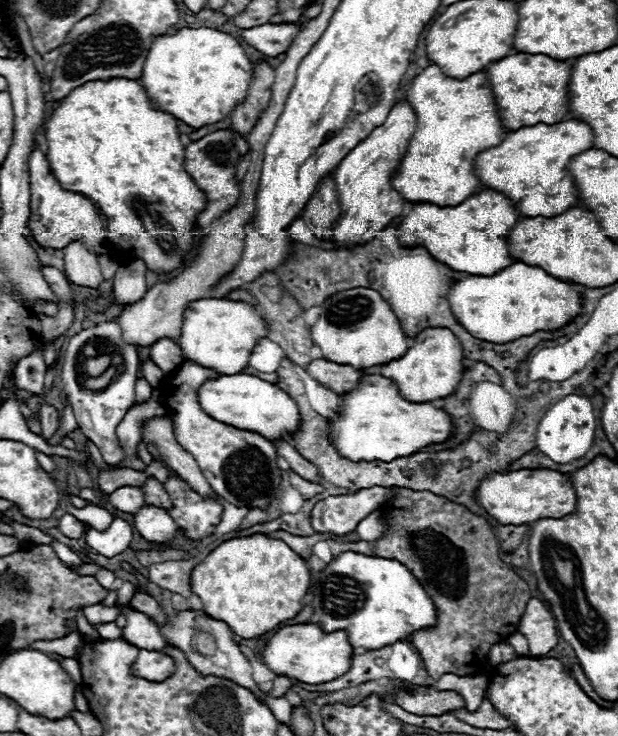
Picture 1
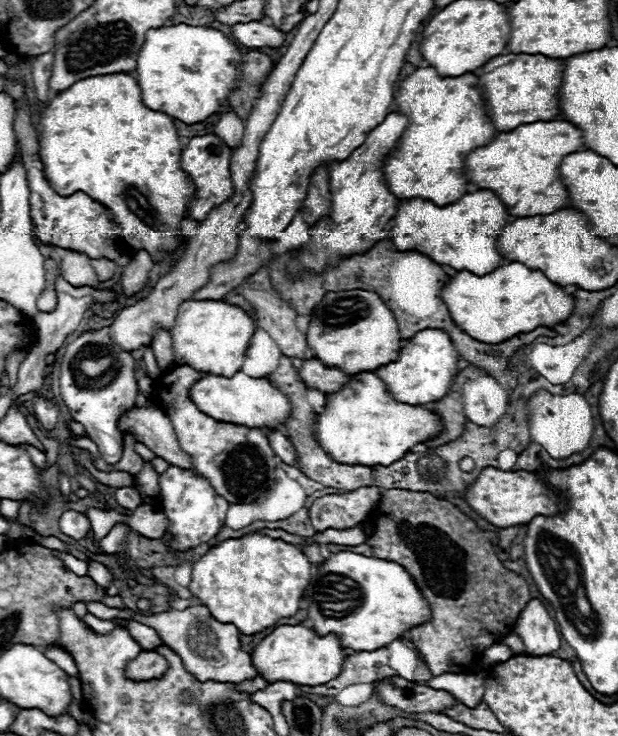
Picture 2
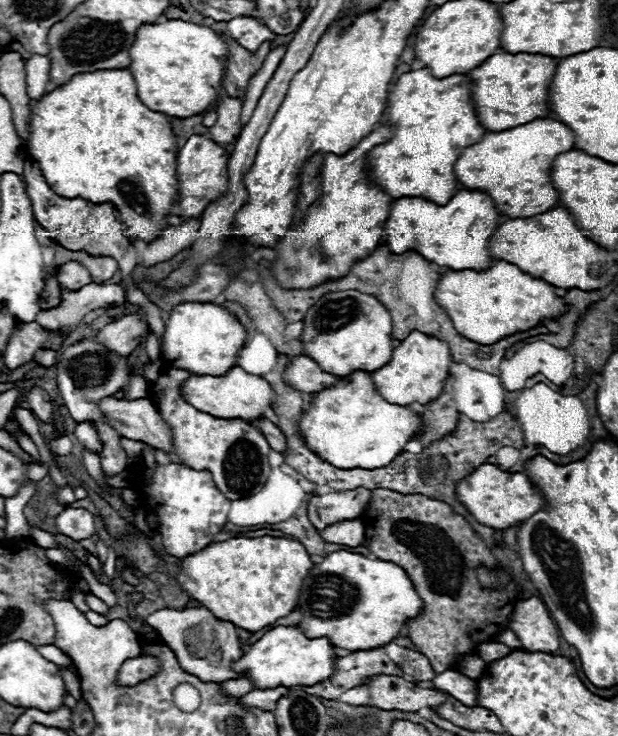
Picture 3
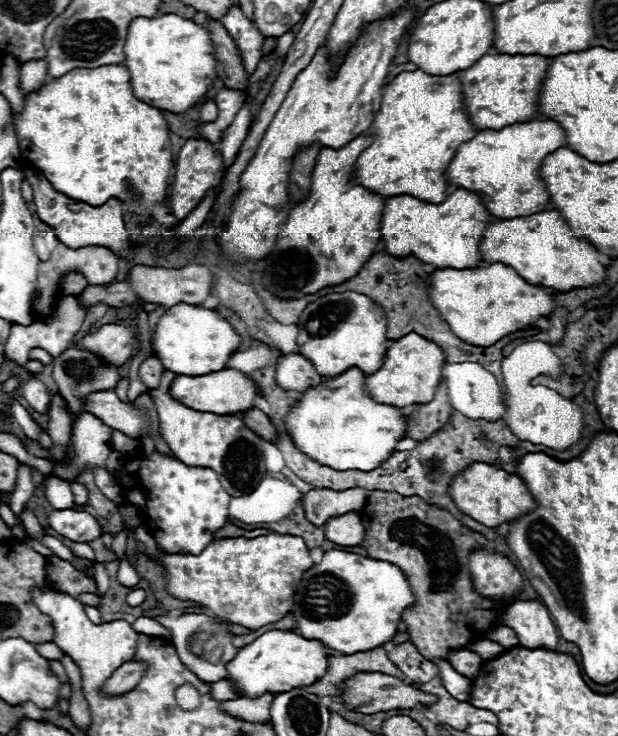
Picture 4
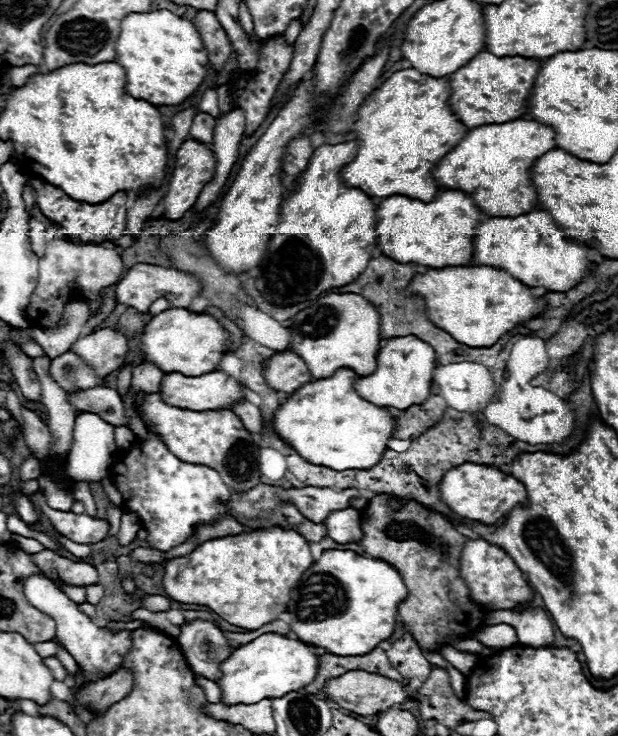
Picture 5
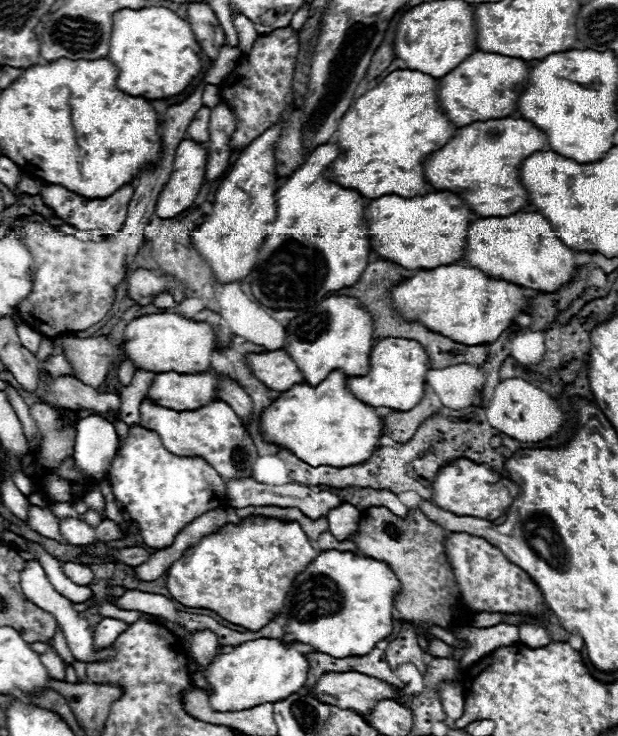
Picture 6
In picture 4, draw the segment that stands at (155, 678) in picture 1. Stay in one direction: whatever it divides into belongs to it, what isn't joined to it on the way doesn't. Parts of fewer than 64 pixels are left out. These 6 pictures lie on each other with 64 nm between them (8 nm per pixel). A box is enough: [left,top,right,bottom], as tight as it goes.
[104,662,148,694]

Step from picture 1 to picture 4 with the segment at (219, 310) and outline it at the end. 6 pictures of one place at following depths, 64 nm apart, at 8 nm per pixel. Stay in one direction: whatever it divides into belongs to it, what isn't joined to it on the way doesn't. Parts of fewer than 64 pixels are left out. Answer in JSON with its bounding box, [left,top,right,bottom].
[154,304,238,376]

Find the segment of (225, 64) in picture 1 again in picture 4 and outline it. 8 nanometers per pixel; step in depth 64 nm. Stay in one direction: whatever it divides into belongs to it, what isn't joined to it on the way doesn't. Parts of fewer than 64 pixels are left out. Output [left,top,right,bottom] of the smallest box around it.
[124,14,216,114]

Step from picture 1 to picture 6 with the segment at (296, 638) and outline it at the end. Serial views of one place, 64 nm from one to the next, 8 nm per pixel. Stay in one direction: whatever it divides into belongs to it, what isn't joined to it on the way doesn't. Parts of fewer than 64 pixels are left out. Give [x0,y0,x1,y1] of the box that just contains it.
[204,638,310,712]

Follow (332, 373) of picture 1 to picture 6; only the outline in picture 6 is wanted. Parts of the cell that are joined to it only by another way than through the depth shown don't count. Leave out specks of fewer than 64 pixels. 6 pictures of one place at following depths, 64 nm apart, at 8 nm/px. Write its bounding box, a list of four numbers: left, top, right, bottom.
[248,350,304,392]

